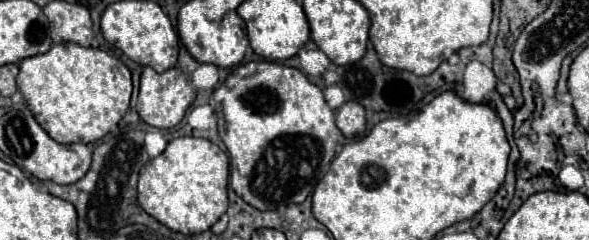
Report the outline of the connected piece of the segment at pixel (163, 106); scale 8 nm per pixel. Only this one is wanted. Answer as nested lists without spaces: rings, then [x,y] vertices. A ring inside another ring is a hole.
[[[146,66],[142,72],[142,78],[140,78],[136,110],[146,124],[150,124],[154,128],[172,128],[184,118],[184,114],[186,114],[188,106],[194,102],[194,98],[196,98],[194,86],[188,82],[186,74],[182,74],[178,68],[168,68],[166,72],[158,74],[150,66]]]

